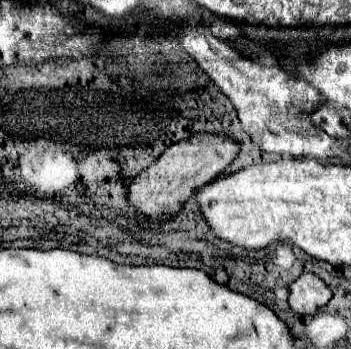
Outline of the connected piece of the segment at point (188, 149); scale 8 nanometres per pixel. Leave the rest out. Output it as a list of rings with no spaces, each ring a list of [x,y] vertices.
[[[194,135],[188,141],[180,141],[168,147],[150,167],[146,167],[132,181],[128,201],[144,217],[170,219],[180,211],[180,205],[192,195],[192,191],[214,181],[218,173],[228,163],[232,163],[232,159],[238,155],[238,149],[240,149],[238,143],[218,135]]]

